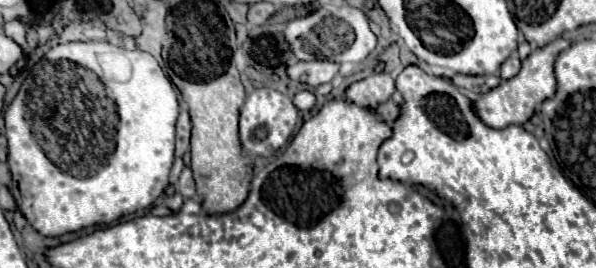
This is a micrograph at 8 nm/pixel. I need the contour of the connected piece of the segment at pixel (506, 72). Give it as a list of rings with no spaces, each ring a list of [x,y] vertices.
[[[511,55],[503,65],[501,65],[501,79],[511,79],[519,73],[521,69],[521,61],[517,55]]]

